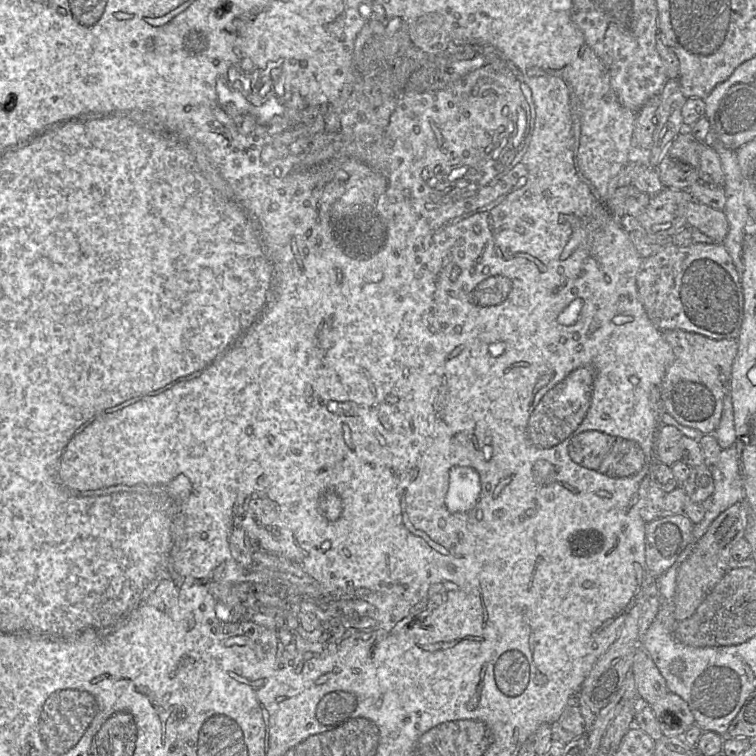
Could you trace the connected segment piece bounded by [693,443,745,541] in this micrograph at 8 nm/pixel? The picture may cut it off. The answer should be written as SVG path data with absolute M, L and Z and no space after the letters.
M736 443L722 449L717 461L708 467L714 482L714 492L710 497L712 506L705 512L703 520L694 524L694 541L706 533L714 519L722 512L735 504L740 504L745 499Z

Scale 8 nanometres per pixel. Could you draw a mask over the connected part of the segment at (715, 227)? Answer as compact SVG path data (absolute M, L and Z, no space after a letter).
M698 201L686 205L686 220L688 226L699 229L717 243L722 243L728 233L729 224L723 210L714 209Z

